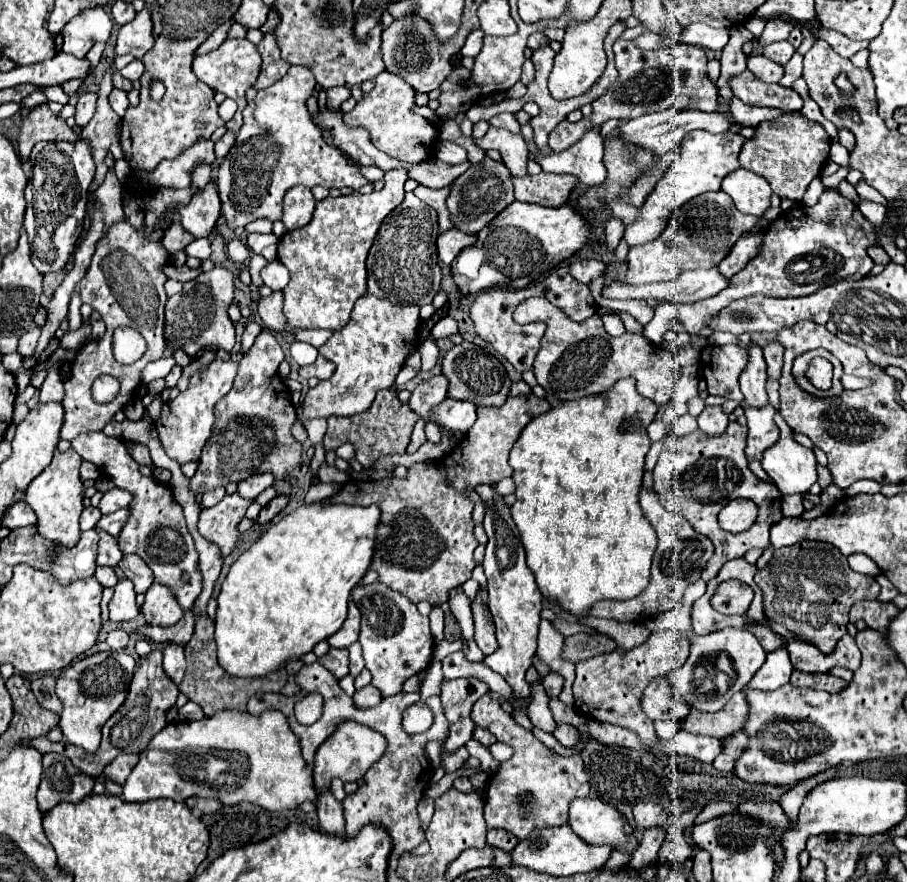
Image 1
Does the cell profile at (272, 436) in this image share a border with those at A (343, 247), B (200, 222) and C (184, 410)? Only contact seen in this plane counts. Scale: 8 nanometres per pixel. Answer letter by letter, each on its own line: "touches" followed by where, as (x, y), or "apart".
A: touches (284, 313)
B: apart
C: touches (213, 412)

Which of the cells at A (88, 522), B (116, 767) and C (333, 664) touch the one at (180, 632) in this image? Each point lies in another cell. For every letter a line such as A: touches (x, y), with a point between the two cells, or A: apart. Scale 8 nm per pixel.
A: apart
B: apart
C: apart

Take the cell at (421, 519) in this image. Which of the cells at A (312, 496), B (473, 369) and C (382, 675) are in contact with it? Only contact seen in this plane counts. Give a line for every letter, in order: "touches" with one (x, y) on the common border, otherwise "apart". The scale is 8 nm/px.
A: touches (332, 496)
B: touches (493, 406)
C: touches (397, 592)

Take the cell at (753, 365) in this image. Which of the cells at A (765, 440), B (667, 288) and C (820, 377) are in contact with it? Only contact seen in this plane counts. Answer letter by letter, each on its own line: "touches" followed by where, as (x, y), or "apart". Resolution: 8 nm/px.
A: touches (753, 404)
B: apart
C: apart

